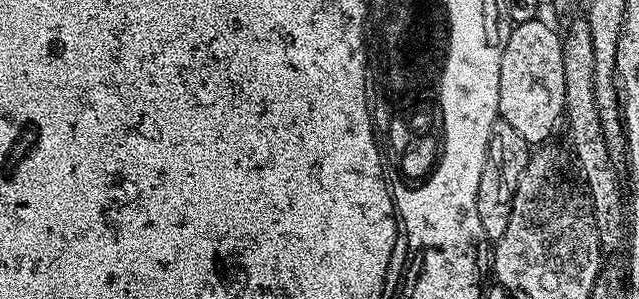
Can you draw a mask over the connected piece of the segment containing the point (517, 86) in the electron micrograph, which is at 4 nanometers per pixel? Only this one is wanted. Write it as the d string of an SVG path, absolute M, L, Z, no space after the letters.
M538 18L536 20L528 20L522 24L513 24L510 27L505 37L505 49L503 50L503 58L499 62L499 110L498 117L507 122L507 126L511 126L530 144L530 146L541 146L546 143L545 140L557 128L557 120L562 119L565 111L565 87L563 86L563 50L561 49L561 36L549 24L544 24L544 19Z

